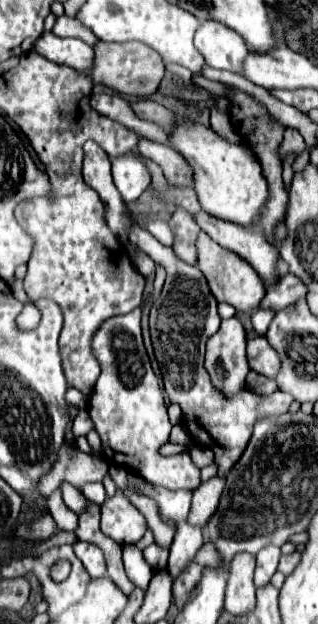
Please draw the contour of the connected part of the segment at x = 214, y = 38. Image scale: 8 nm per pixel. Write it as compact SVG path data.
M203 20L199 24L199 28L195 32L195 46L205 56L205 64L219 68L219 70L231 70L237 74L241 74L241 64L249 52L245 40L237 32L233 32L229 26L221 24L217 20Z

